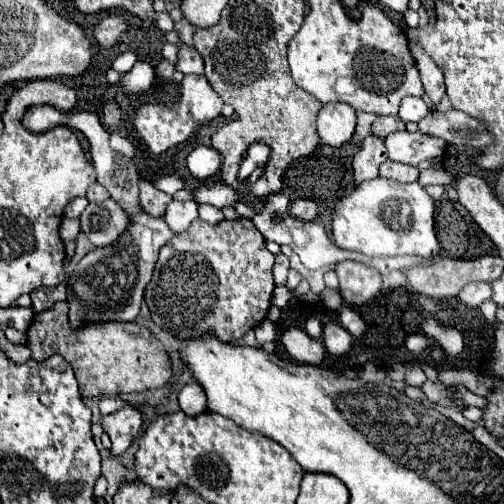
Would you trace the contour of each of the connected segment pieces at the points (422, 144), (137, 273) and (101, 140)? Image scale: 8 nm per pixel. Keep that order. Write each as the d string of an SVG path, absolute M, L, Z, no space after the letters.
M401 131L385 137L385 147L389 151L391 161L419 165L425 159L441 157L445 149L445 141L433 135L425 135L421 131L415 131L415 133Z
M135 211L135 221L115 245L87 253L73 269L67 283L69 319L73 327L91 321L133 321L143 303L143 291L151 281L159 249L173 237L163 219Z
M81 111L81 113L67 113L63 117L63 123L73 127L80 131L91 143L91 159L95 171L97 171L97 181L101 185L105 185L111 193L111 197L115 201L119 201L121 205L127 205L127 209L133 209L133 207L139 207L139 201L137 201L137 195L139 195L139 189L137 189L137 169L133 165L133 161L125 161L123 157L119 157L111 147L109 147L109 133L103 129L101 125L101 119L95 112Z

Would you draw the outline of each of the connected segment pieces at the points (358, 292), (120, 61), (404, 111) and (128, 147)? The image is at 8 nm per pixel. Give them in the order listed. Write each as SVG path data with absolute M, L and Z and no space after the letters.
M343 261L335 271L339 277L339 293L351 305L363 305L381 291L381 273L365 263Z
M125 51L125 53L121 53L121 55L113 61L113 69L117 69L119 73L127 73L127 71L131 71L131 67L135 65L135 61L137 61L137 55L135 55L133 51Z
M403 97L399 117L403 121L421 121L421 117L427 115L427 105L419 97Z
M111 135L111 147L119 153L119 155L123 155L123 157L127 157L127 159L133 159L135 157L135 145L127 139L127 137L121 137L121 135Z

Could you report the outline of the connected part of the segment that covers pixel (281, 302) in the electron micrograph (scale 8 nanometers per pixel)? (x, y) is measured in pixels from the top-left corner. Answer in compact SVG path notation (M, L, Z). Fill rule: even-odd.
M279 285L273 293L273 305L277 305L279 309L285 309L291 303L291 299L293 299L293 295L285 285Z

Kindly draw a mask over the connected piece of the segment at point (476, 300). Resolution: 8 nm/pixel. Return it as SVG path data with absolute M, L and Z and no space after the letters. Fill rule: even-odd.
M469 283L457 295L457 299L469 307L479 307L489 297L491 297L491 285L489 283Z

